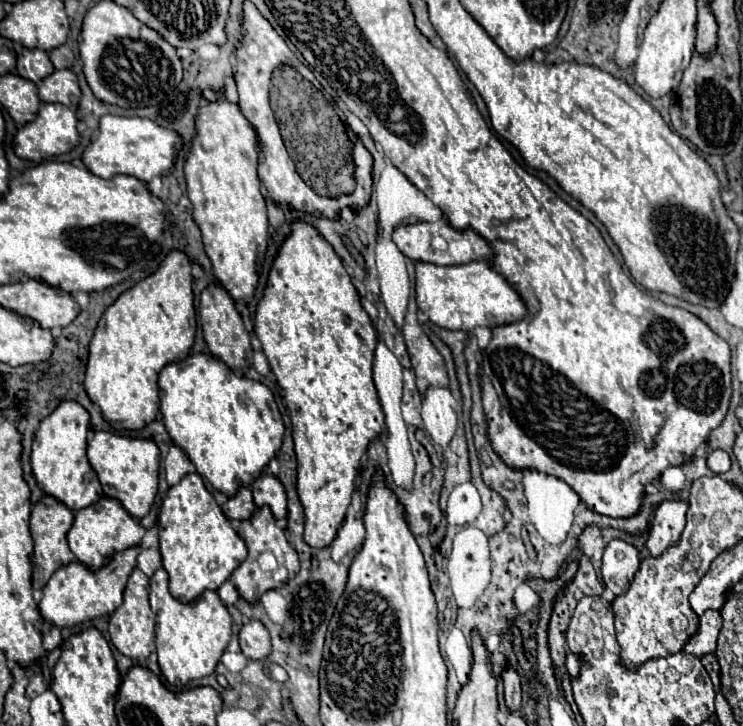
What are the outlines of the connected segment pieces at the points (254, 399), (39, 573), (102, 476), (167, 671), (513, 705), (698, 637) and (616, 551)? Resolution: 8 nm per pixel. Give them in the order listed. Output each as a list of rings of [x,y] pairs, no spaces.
[[[188,354],[184,360],[170,362],[162,368],[158,378],[160,414],[172,442],[188,454],[198,474],[206,478],[216,490],[234,496],[238,488],[248,486],[262,474],[270,458],[276,456],[284,436],[284,422],[274,402],[270,388],[258,380],[238,376],[220,358],[212,354]]]
[[[42,496],[34,504],[32,518],[30,518],[30,532],[34,536],[34,552],[30,558],[32,566],[34,566],[34,572],[32,572],[34,588],[44,588],[46,582],[50,580],[50,576],[60,566],[66,566],[68,562],[72,562],[76,558],[66,542],[66,534],[72,526],[72,520],[74,520],[74,512],[66,504],[60,504],[60,500],[52,500],[52,496]]]
[[[100,430],[88,442],[88,460],[96,470],[106,496],[120,500],[134,518],[148,514],[156,498],[160,468],[160,450],[152,438],[130,438]]]
[[[158,568],[150,578],[150,606],[156,612],[156,652],[166,680],[172,686],[184,686],[194,678],[212,674],[232,634],[232,618],[228,618],[228,610],[216,592],[206,590],[196,600],[182,604],[168,592],[168,572]]]
[[[506,662],[504,666],[502,680],[504,680],[504,698],[506,698],[508,708],[518,710],[520,708],[520,674],[510,662]]]
[[[716,610],[704,612],[702,616],[698,616],[698,630],[688,638],[683,651],[696,656],[696,658],[702,658],[706,654],[714,654],[720,628],[722,628],[720,614]]]
[[[612,540],[606,546],[602,558],[602,580],[616,594],[622,596],[628,592],[628,584],[632,584],[632,576],[636,576],[636,568],[640,568],[640,548],[628,544],[626,540]]]

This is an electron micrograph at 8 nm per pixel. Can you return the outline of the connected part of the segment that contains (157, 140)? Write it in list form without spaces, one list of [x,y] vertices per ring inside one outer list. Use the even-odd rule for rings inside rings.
[[[102,116],[100,118],[100,136],[90,142],[82,154],[84,166],[100,176],[112,178],[116,174],[136,176],[138,180],[150,182],[154,176],[164,176],[174,162],[174,154],[182,144],[180,136],[172,130],[160,128],[148,118],[126,118],[126,116]]]

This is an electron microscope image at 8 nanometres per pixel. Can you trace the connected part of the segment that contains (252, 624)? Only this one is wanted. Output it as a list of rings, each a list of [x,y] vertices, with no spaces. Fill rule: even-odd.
[[[248,620],[240,630],[240,650],[250,660],[262,660],[270,654],[270,636],[260,620]]]

